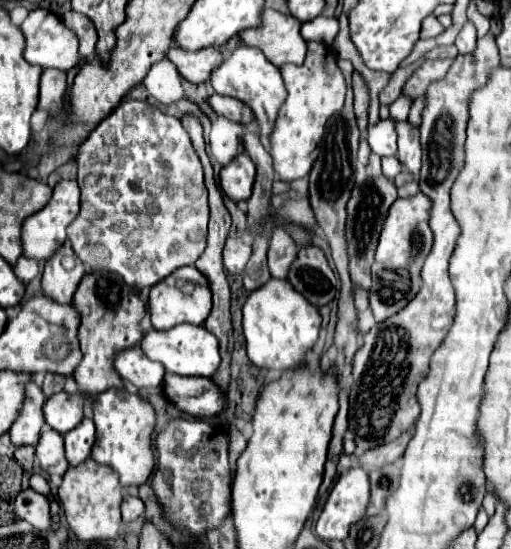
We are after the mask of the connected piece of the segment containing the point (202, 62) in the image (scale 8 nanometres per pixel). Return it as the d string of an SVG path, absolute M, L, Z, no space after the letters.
M170 47L166 57L176 65L180 75L190 83L204 83L210 79L210 73L220 65L222 55L216 47L204 47L198 51L186 51L182 47Z

